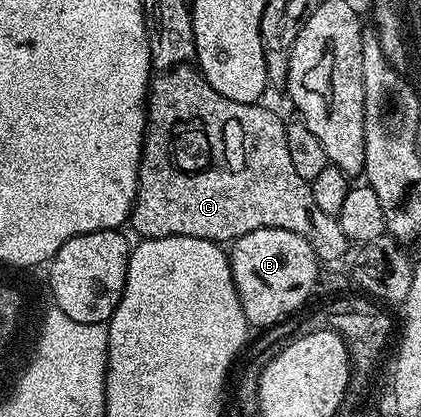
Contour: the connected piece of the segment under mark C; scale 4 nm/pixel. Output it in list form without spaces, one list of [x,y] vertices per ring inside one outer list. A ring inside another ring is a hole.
[[[189,64],[178,66],[177,69],[168,69],[159,72],[151,80],[148,96],[146,99],[146,142],[142,145],[142,162],[138,168],[138,197],[134,200],[134,208],[130,210],[129,228],[134,228],[139,238],[153,239],[156,237],[195,237],[205,241],[217,241],[219,243],[233,243],[239,237],[248,235],[257,229],[283,229],[292,231],[304,239],[314,248],[315,255],[318,256],[319,262],[338,261],[346,253],[348,239],[340,227],[337,219],[329,217],[320,207],[316,207],[316,199],[312,199],[310,182],[300,179],[296,167],[292,163],[291,157],[288,156],[288,135],[286,134],[286,121],[278,118],[270,109],[265,109],[265,104],[256,105],[236,105],[224,101],[222,96],[213,89],[202,77],[197,68]],[[190,145],[198,152],[198,161],[190,161]],[[242,149],[242,165],[234,158],[234,153]]]

